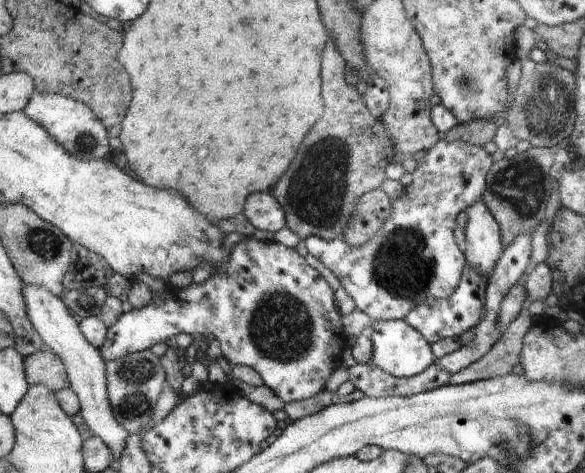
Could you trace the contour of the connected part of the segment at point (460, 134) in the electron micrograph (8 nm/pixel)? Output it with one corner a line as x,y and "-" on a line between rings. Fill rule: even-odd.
475,119
467,123
457,123
451,130
444,134
447,141
463,141
470,145
484,147
493,140
496,133
496,124
487,119

